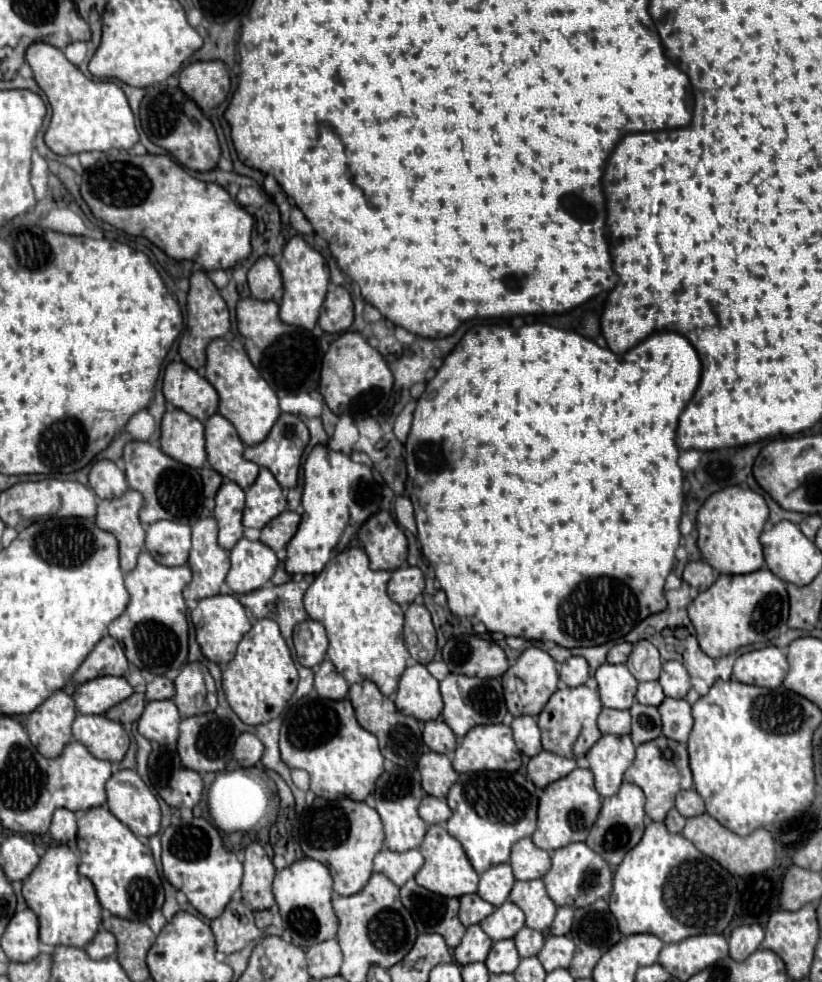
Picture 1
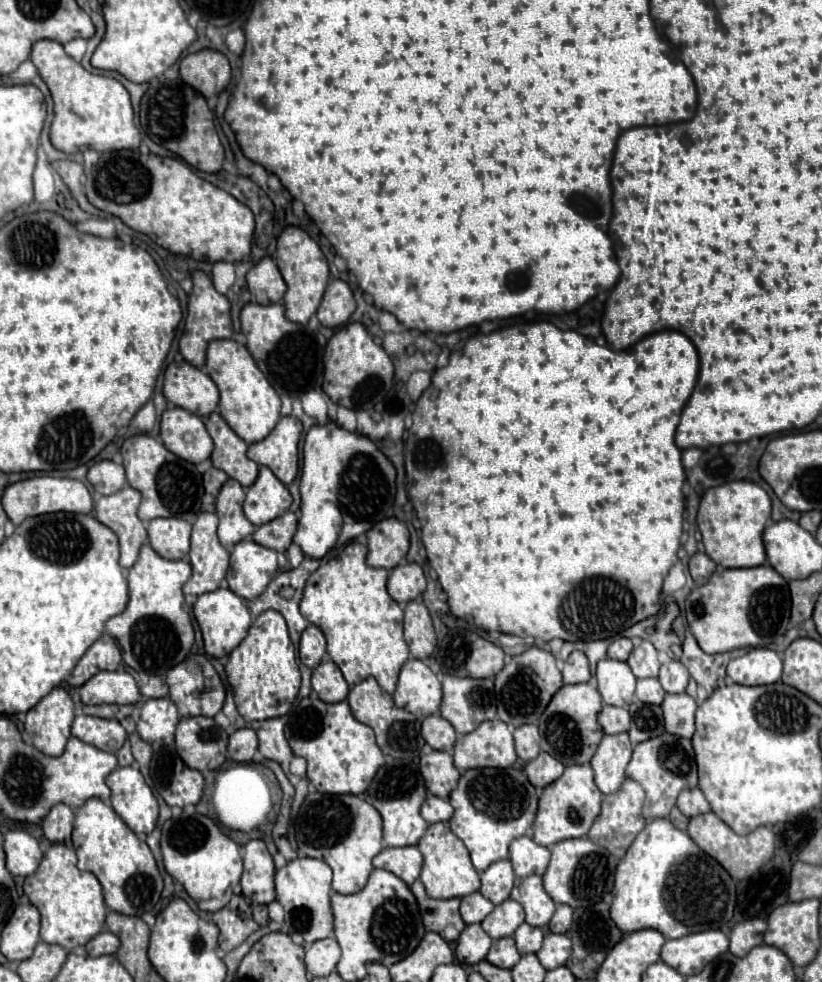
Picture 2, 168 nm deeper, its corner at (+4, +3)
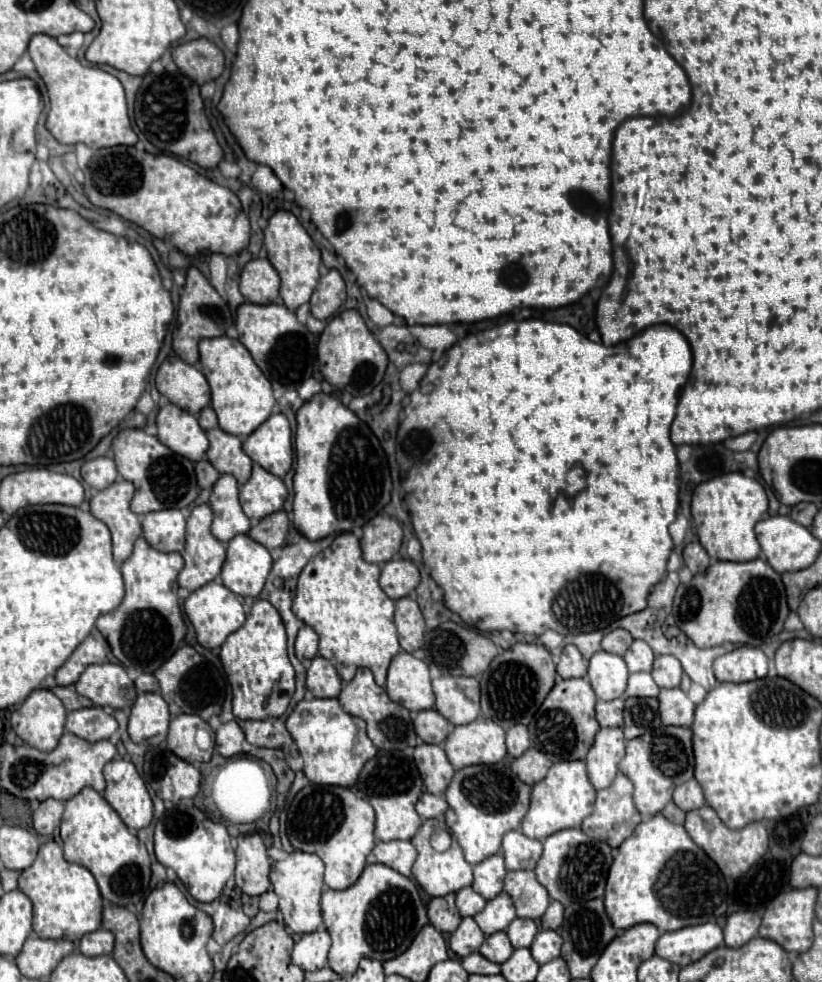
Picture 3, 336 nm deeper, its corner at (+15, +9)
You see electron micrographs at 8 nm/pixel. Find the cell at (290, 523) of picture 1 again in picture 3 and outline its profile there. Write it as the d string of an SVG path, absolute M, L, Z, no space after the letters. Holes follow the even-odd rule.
M279 510L279 512L273 512L273 514L265 516L255 526L251 526L249 536L253 540L257 540L259 544L263 544L267 550L273 550L273 548L279 548L279 546L285 544L287 526L289 526L287 512Z

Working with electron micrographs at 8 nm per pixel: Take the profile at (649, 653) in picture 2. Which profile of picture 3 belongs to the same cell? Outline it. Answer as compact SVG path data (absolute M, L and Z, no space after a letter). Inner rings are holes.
M635 640L631 644L631 648L625 652L623 660L627 662L629 672L649 672L655 658L653 658L653 650L649 648L647 642Z

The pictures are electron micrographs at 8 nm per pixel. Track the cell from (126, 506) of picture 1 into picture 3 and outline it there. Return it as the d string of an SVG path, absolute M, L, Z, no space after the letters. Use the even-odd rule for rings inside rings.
M117 480L109 488L97 492L91 498L91 514L107 524L113 536L113 558L123 564L133 552L135 540L141 536L139 516L129 510L133 498L133 484L127 480Z

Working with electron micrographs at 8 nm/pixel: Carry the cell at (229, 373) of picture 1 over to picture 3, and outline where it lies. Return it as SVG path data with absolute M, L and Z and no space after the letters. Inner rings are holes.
M219 336L199 342L201 370L211 386L211 406L217 412L223 430L237 436L249 436L259 424L263 424L275 404L271 382L261 374L253 362L249 350L239 340Z

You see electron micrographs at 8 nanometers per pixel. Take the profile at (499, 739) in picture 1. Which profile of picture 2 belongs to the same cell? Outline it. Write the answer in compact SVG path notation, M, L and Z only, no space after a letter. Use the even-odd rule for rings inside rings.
M502 720L482 722L474 732L460 736L454 746L454 766L460 772L470 768L508 768L514 762L512 728Z

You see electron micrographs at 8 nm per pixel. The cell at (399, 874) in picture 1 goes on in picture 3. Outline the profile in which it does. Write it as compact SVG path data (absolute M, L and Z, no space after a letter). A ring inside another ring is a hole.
M391 840L391 842L377 842L373 852L367 856L367 862L385 864L385 866L397 870L399 874L411 878L411 868L413 868L415 858L417 858L417 850L413 848L411 842Z

